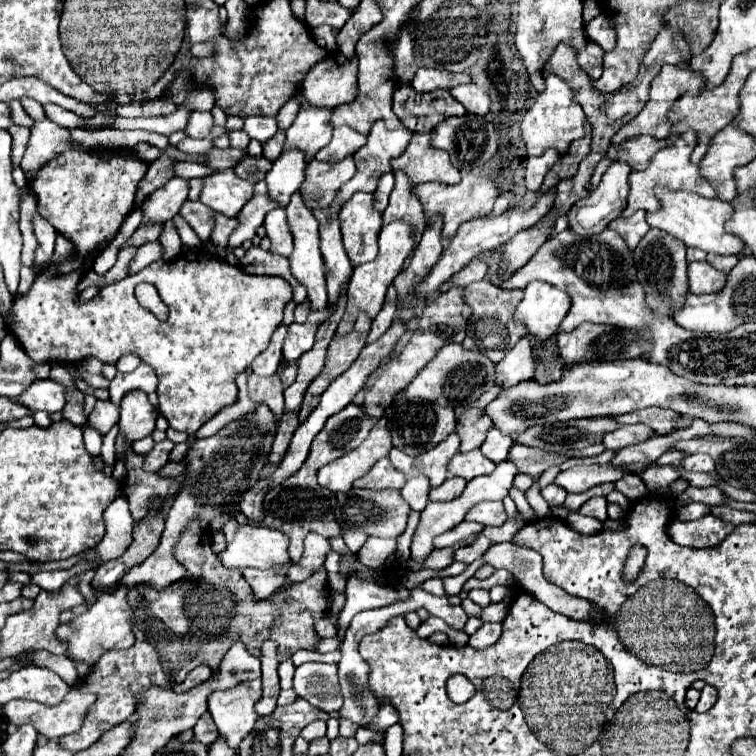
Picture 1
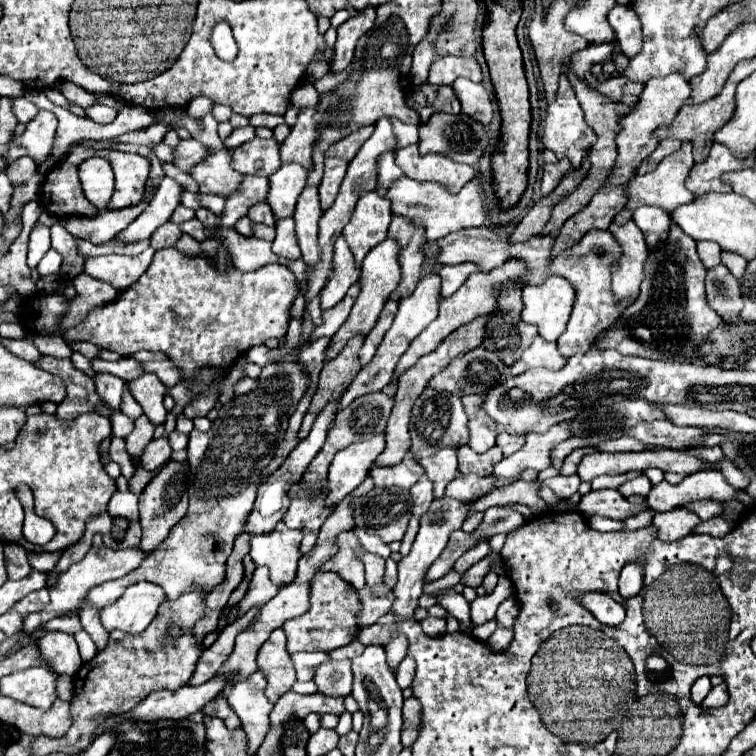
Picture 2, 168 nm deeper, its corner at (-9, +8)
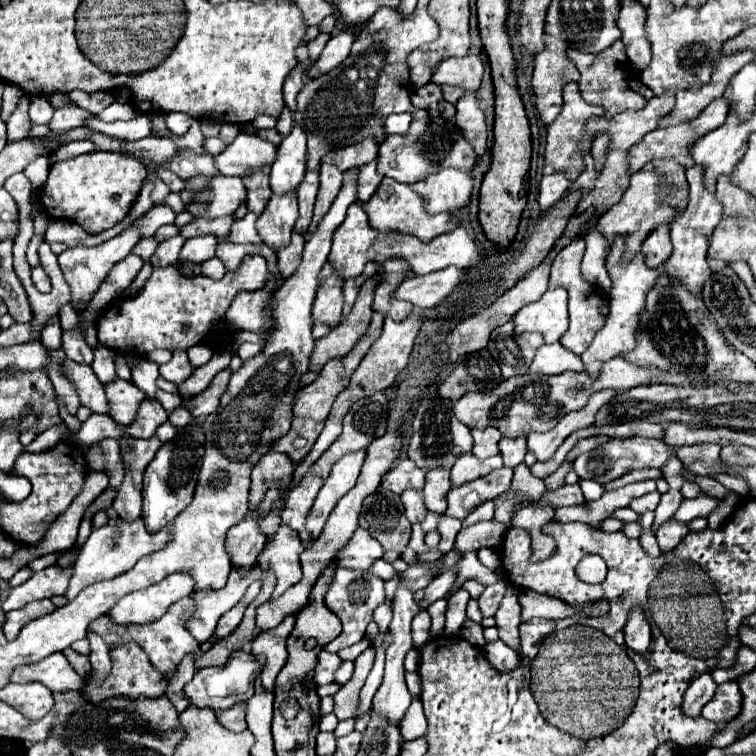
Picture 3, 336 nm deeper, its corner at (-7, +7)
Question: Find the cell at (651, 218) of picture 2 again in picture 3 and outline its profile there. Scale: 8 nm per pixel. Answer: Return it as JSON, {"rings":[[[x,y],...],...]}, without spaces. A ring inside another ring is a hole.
{"rings":[[[658,225],[644,239],[642,253],[646,255],[648,267],[660,267],[670,257],[670,229],[668,229],[668,225]]]}

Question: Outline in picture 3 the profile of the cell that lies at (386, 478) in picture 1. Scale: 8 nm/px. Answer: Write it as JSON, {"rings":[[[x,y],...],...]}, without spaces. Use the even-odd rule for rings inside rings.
{"rings":[[[400,459],[394,469],[390,469],[390,473],[386,473],[386,477],[382,479],[382,487],[392,493],[402,493],[408,487],[420,491],[424,487],[424,471],[418,469],[414,461]]]}

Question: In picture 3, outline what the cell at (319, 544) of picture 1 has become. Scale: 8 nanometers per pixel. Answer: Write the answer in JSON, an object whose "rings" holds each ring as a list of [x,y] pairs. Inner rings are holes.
{"rings":[[[362,527],[356,529],[354,537],[348,541],[344,549],[336,555],[336,565],[344,569],[370,569],[374,559],[380,559],[384,555],[382,545]]]}

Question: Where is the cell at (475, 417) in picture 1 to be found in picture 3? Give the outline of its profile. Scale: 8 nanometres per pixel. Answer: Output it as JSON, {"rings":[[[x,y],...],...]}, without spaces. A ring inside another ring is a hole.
{"rings":[[[486,427],[486,429],[472,429],[472,437],[474,437],[474,449],[472,453],[478,459],[488,459],[492,455],[498,453],[498,441],[502,439],[500,431],[494,427]]]}

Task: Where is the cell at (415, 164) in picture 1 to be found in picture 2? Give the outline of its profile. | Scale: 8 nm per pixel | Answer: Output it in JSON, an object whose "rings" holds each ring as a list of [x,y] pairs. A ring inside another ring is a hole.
{"rings":[[[412,144],[396,152],[396,164],[404,170],[404,174],[418,182],[438,182],[448,188],[448,192],[460,192],[468,180],[476,176],[472,166],[462,166],[444,158],[440,154],[418,154],[418,146]]]}

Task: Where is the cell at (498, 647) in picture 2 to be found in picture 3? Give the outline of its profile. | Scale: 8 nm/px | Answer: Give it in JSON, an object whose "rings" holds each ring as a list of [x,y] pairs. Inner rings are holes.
{"rings":[[[492,641],[486,643],[486,657],[488,661],[498,669],[498,671],[506,671],[506,669],[514,669],[514,665],[518,665],[518,653],[514,649],[510,649],[504,641]]]}

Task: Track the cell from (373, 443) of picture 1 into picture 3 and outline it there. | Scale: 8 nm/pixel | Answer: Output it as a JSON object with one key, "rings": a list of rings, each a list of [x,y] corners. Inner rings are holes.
{"rings":[[[360,449],[354,453],[346,453],[344,457],[340,457],[334,463],[330,477],[326,479],[324,487],[320,489],[320,493],[312,505],[312,511],[308,515],[308,521],[306,521],[312,537],[316,537],[322,531],[322,527],[324,527],[328,515],[332,513],[334,505],[338,503],[338,499],[342,499],[356,485],[364,459],[366,459],[366,449]]]}

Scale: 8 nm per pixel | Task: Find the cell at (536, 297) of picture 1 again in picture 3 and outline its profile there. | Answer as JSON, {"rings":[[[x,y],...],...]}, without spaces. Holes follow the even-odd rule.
{"rings":[[[556,287],[546,291],[538,301],[526,305],[514,315],[516,333],[538,331],[546,343],[558,341],[568,329],[568,291]]]}

